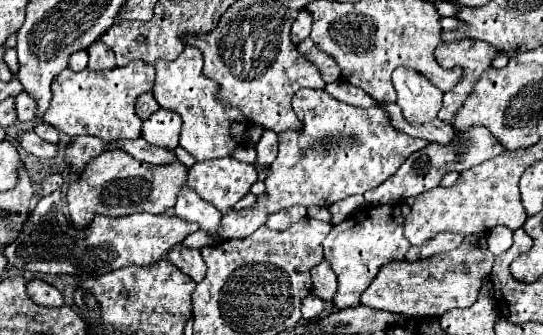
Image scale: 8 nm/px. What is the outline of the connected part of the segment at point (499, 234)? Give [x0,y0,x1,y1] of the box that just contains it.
[487,227,513,255]

